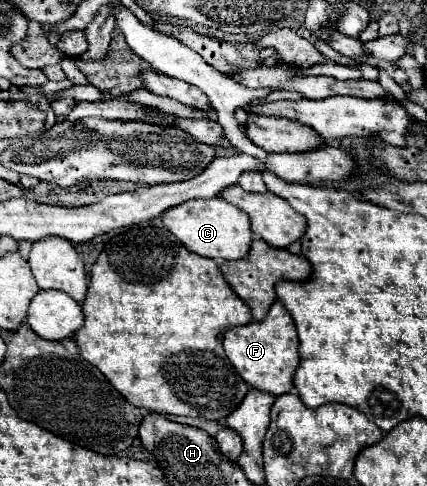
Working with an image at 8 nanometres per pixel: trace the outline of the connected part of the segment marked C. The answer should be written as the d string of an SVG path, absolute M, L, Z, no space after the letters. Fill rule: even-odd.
M221 198L183 202L163 214L165 228L191 252L213 260L239 260L251 250L253 232L247 214Z

